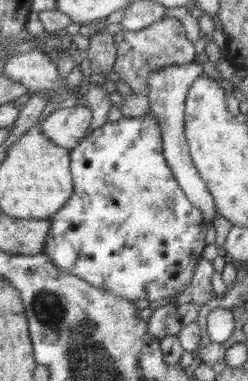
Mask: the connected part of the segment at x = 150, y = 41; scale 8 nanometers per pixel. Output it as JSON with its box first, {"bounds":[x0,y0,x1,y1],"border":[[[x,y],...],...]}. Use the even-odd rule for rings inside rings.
{"bounds":[113,16,197,117],"border":[[[166,16],[142,31],[123,29],[116,34],[115,42],[118,46],[118,56],[113,72],[118,73],[133,91],[124,98],[119,108],[126,117],[139,117],[152,113],[148,79],[153,72],[172,64],[190,64],[197,57],[195,43],[190,42],[190,38],[186,36],[182,22],[172,16]]]}

